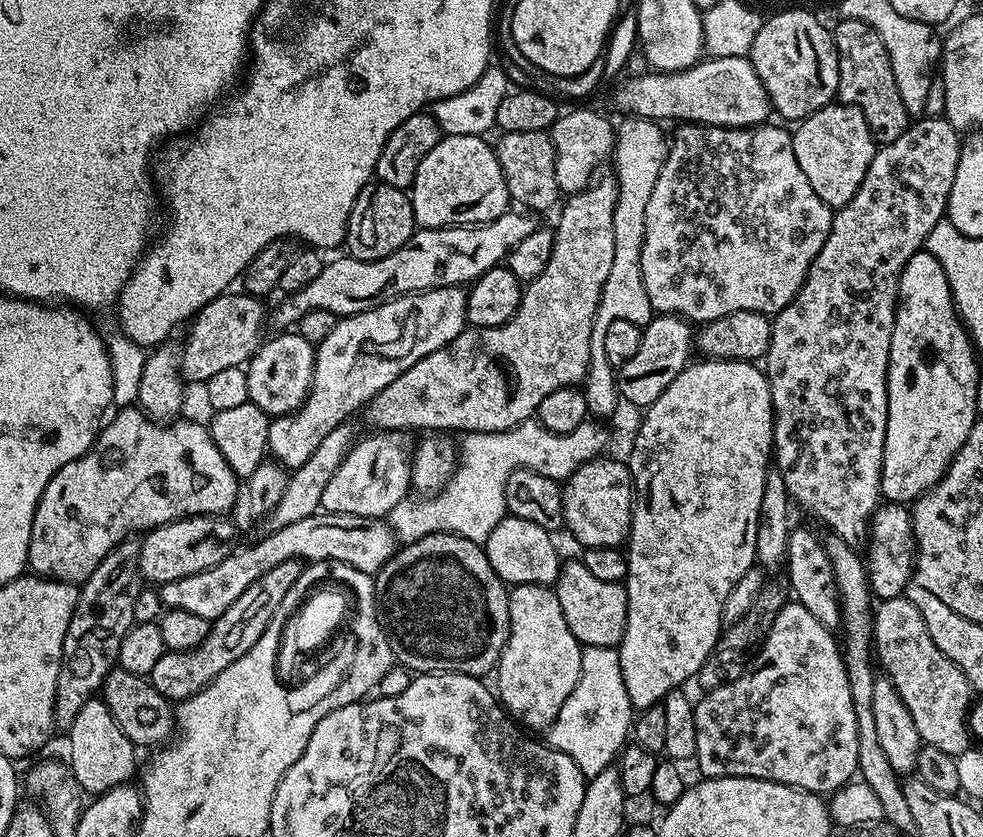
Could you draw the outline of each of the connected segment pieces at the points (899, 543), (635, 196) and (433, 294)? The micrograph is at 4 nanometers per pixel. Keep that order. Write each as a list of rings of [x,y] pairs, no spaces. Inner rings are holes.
[[[881,503],[870,521],[870,535],[866,540],[867,548],[868,586],[875,590],[875,599],[889,600],[905,595],[912,572],[916,569],[916,535],[912,529],[911,511],[903,504]]]
[[[624,118],[621,124],[615,125],[616,147],[614,149],[614,161],[616,160],[616,189],[618,198],[614,206],[614,263],[610,265],[610,275],[606,277],[606,286],[602,286],[602,294],[598,302],[598,310],[594,314],[594,326],[590,330],[590,366],[588,374],[582,381],[586,406],[589,417],[597,421],[607,421],[607,416],[616,412],[616,407],[622,404],[620,391],[616,389],[616,372],[610,362],[606,362],[605,339],[606,330],[619,320],[634,322],[638,325],[646,325],[652,321],[654,315],[650,306],[650,298],[646,294],[646,286],[642,282],[642,242],[646,234],[646,202],[650,202],[650,194],[654,194],[654,182],[658,182],[658,174],[662,174],[664,159],[668,156],[669,141],[659,123],[639,118]]]
[[[463,287],[430,288],[426,292],[410,292],[407,296],[398,296],[394,300],[387,300],[376,308],[359,312],[353,316],[337,319],[334,330],[321,344],[315,345],[316,362],[312,375],[312,390],[304,400],[304,405],[296,412],[287,416],[273,416],[268,421],[268,450],[269,453],[285,469],[295,470],[318,450],[318,442],[334,430],[334,426],[351,421],[356,411],[363,409],[375,396],[398,374],[410,370],[414,362],[426,358],[426,354],[434,354],[434,350],[442,350],[458,334],[462,334],[468,324],[468,294]]]

